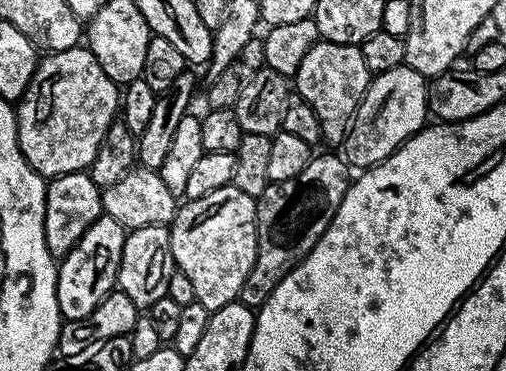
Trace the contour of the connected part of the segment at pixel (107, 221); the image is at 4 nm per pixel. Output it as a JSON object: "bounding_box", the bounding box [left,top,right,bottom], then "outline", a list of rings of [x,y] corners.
{"bounding_box":[56,213,127,320],"outline":[[[103,213],[96,221],[92,221],[92,225],[88,225],[88,233],[84,233],[84,237],[80,237],[80,241],[76,241],[74,248],[57,264],[56,301],[63,320],[88,317],[88,313],[92,313],[92,309],[96,309],[96,305],[100,305],[100,301],[104,301],[104,297],[108,297],[108,293],[115,290],[120,269],[120,253],[124,253],[127,234],[127,228],[122,227],[120,221],[112,221],[112,217]]]}

